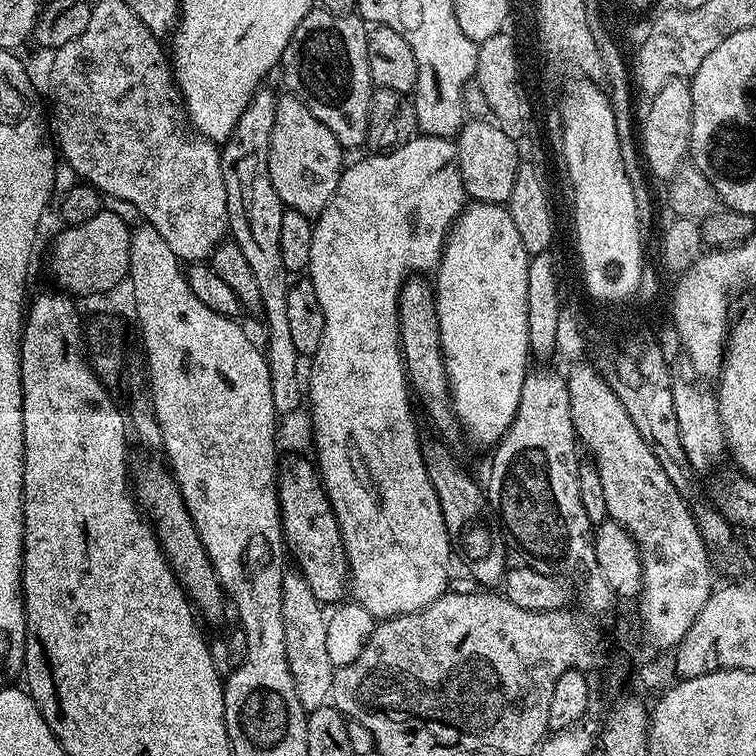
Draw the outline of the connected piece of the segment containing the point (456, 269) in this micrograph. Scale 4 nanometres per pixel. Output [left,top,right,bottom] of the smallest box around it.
[434,200,530,446]

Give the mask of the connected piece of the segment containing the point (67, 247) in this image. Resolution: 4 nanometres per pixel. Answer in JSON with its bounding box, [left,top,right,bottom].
[48,210,132,297]

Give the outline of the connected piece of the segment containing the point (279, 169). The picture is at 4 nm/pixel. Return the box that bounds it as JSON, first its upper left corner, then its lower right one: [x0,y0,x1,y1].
[270,94,346,218]

